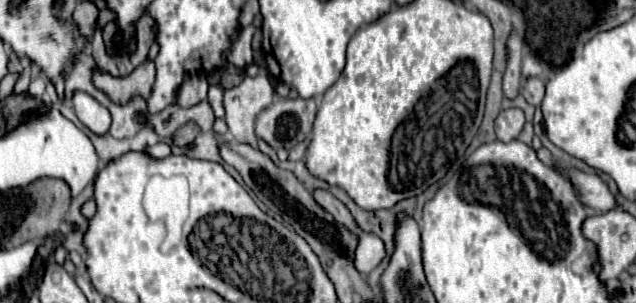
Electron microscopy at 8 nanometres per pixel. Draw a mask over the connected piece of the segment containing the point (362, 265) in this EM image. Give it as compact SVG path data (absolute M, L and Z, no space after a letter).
M359 229L359 237L357 239L359 241L357 241L353 265L355 265L355 269L359 273L367 275L385 257L385 247L383 247L383 241L377 239L377 235L365 235L365 231L361 231L361 229Z

